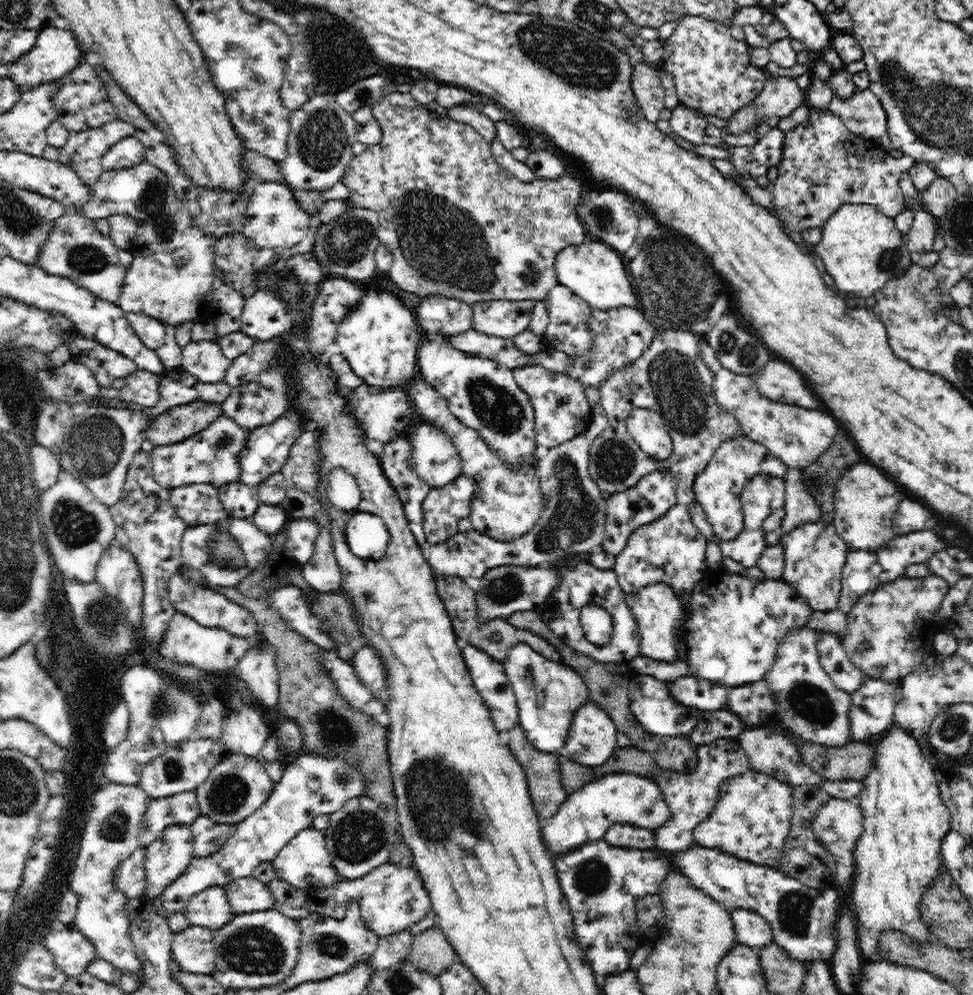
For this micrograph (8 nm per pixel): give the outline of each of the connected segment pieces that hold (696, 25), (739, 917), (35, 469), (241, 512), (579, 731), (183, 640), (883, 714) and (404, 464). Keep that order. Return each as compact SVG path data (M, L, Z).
M688 15L677 21L674 32L662 41L663 55L660 65L672 75L679 102L688 108L727 119L764 90L766 76L763 68L751 63L750 46L745 41L734 39L730 35L730 27L707 20L702 16Z
M734 909L731 911L731 920L740 944L757 950L773 944L772 927L753 911Z
M37 445L30 448L30 463L32 464L32 480L38 492L48 490L62 472L58 458L52 455L51 450Z
M240 481L218 488L224 511L234 518L251 518L260 504L255 487Z
M591 701L572 718L564 753L584 766L600 766L614 752L617 728L604 710Z
M177 612L172 620L168 621L157 649L166 660L171 660L176 664L189 664L211 673L232 672L240 657L244 656L250 647L269 646L265 638L266 636L261 633L254 634L250 638L236 638L221 628L206 628L198 624L193 618Z
M866 677L860 688L850 696L852 701L848 716L850 719L850 738L854 741L874 742L884 732L894 726L895 707L902 700L901 680L884 681L880 678Z
M400 436L398 440L388 442L377 456L384 477L394 486L396 495L400 497L407 520L410 523L422 523L424 520L422 504L432 487L419 478L411 466L413 451L408 437Z

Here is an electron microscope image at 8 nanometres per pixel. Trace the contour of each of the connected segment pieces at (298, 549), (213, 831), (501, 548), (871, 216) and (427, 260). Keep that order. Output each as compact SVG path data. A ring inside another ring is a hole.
M294 519L289 520L284 529L288 556L304 565L314 554L314 540L319 532L318 523L312 519Z
M200 815L189 826L193 836L193 852L196 857L217 853L221 846L236 832L237 825L217 823Z
M596 385L585 387L585 395L592 407L591 424L587 432L581 436L576 436L576 439L560 444L560 446L550 448L548 454L544 458L540 458L537 462L537 474L540 478L539 481L544 501L543 512L540 514L540 518L536 520L536 524L534 524L532 530L528 534L516 538L516 540L500 542L471 529L465 532L460 531L444 542L433 544L430 550L428 550L430 556L425 559L428 561L430 569L432 569L432 575L434 575L437 584L451 577L460 577L462 580L470 577L480 579L486 575L489 569L497 567L532 568L557 564L564 559L574 556L577 552L588 553L592 548L596 548L596 546L600 546L604 542L604 538L606 538L605 520L607 503L603 498L603 492L598 489L597 484L591 479L588 466L591 445L598 436L602 435L602 432L606 428L609 428L609 422L604 407L600 402L600 387L596 387Z
M843 204L828 217L821 228L816 256L823 271L834 279L835 286L871 302L873 294L889 280L900 276L913 262L913 254L902 240L894 218L878 212L871 204Z
M394 92L373 104L372 114L382 129L382 140L378 144L368 145L358 155L354 155L346 167L342 181L349 190L348 202L351 206L374 210L379 214L381 232L377 235L380 245L390 250L393 261L388 270L390 279L401 288L402 292L412 292L418 296L442 295L452 297L462 302L473 304L489 300L542 300L546 299L551 288L558 286L555 273L555 260L561 250L568 246L578 246L587 236L582 222L578 220L575 206L579 203L582 192L580 182L572 178L555 178L532 182L518 180L510 171L500 166L491 151L491 143L476 132L469 124L456 122L447 116L436 119L430 115L426 105L418 103L410 93Z

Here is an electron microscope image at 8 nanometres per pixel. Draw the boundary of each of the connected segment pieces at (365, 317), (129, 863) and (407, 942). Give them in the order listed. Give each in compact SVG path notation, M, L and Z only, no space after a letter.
M364 294L357 307L346 315L337 330L335 343L352 372L370 386L404 387L418 374L417 354L423 332L417 318L392 294Z
M140 846L127 858L126 862L119 864L114 872L114 885L129 899L139 898L145 894L146 873L143 861L144 849Z
M409 929L380 938L378 947L369 960L370 967L374 971L373 976L395 964L406 962L412 940Z

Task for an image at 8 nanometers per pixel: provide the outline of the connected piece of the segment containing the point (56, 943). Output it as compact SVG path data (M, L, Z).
M74 927L66 928L61 932L51 931L46 936L43 944L46 946L46 949L54 955L53 959L56 967L58 967L62 973L66 973L66 977L74 977L83 974L86 972L90 961L98 958L98 953L96 953L96 949L92 947L92 943Z

